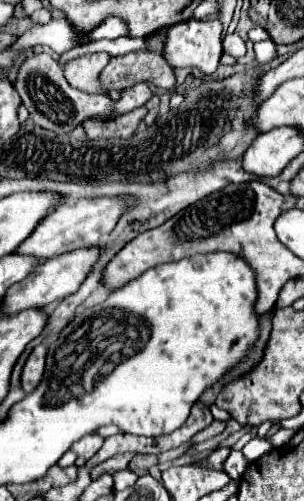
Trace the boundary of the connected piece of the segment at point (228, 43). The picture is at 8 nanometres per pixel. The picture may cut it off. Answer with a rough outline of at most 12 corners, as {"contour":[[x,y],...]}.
{"contour":[[236,33],[224,37],[224,51],[232,57],[246,55],[246,43]]}

